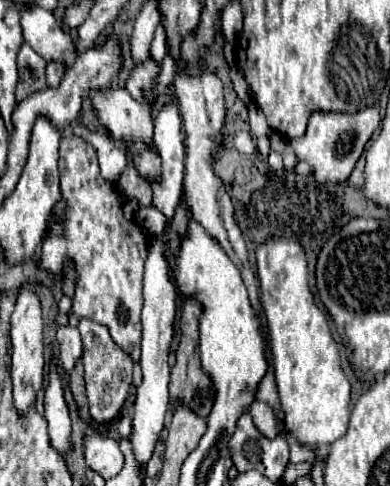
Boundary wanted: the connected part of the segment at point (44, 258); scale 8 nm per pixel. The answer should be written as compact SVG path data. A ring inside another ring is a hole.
M74 134L64 136L60 142L58 168L60 168L60 190L62 190L62 200L66 202L66 210L62 220L54 220L50 224L50 230L42 240L42 248L38 250L38 266L50 274L60 274L64 262L74 262L78 280L76 280L76 292L74 292L74 302L70 312L76 318L90 318L98 324L108 326L114 342L126 354L130 354L134 362L138 362L140 340L142 340L142 324L140 324L142 272L144 272L144 262L148 258L150 242L136 220L124 218L122 206L126 200L120 196L114 182L108 182L100 176L98 158L92 144L88 144L84 138Z

